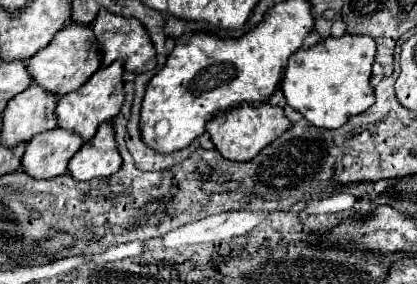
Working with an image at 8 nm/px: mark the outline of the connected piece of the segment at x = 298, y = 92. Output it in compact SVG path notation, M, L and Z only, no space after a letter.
M350 34L340 38L330 36L312 48L300 48L290 58L280 84L286 102L318 128L330 130L346 124L350 116L356 116L374 104L374 90L370 86L374 54L376 46L370 36Z

